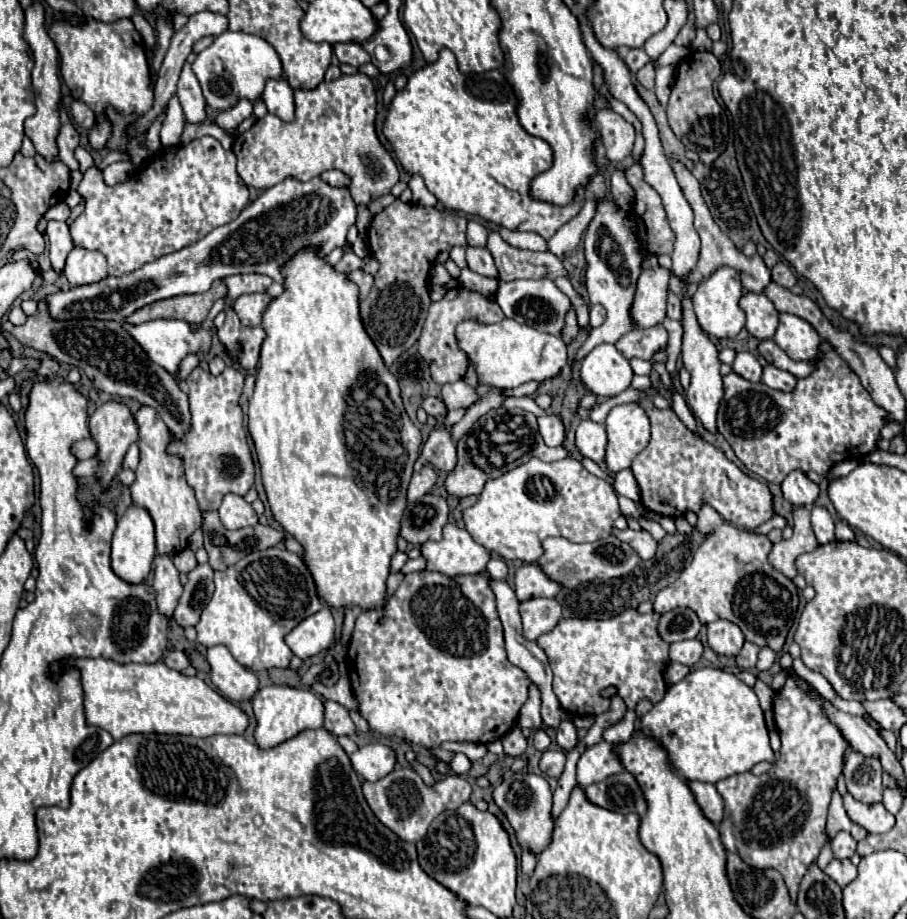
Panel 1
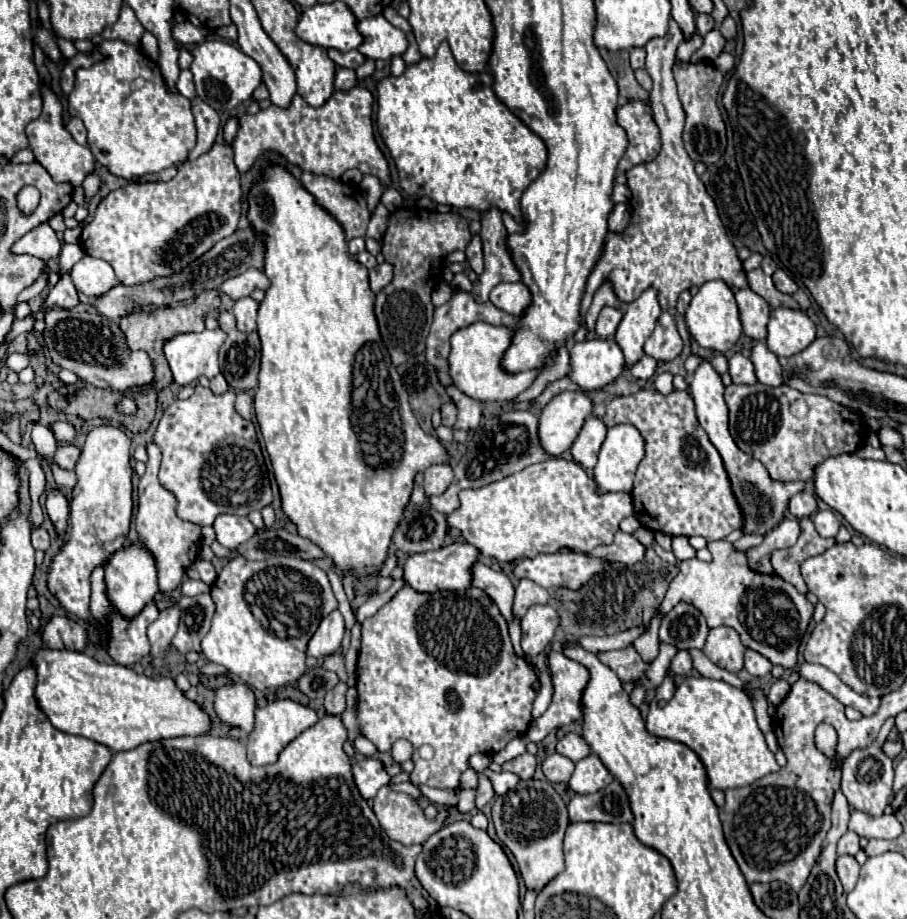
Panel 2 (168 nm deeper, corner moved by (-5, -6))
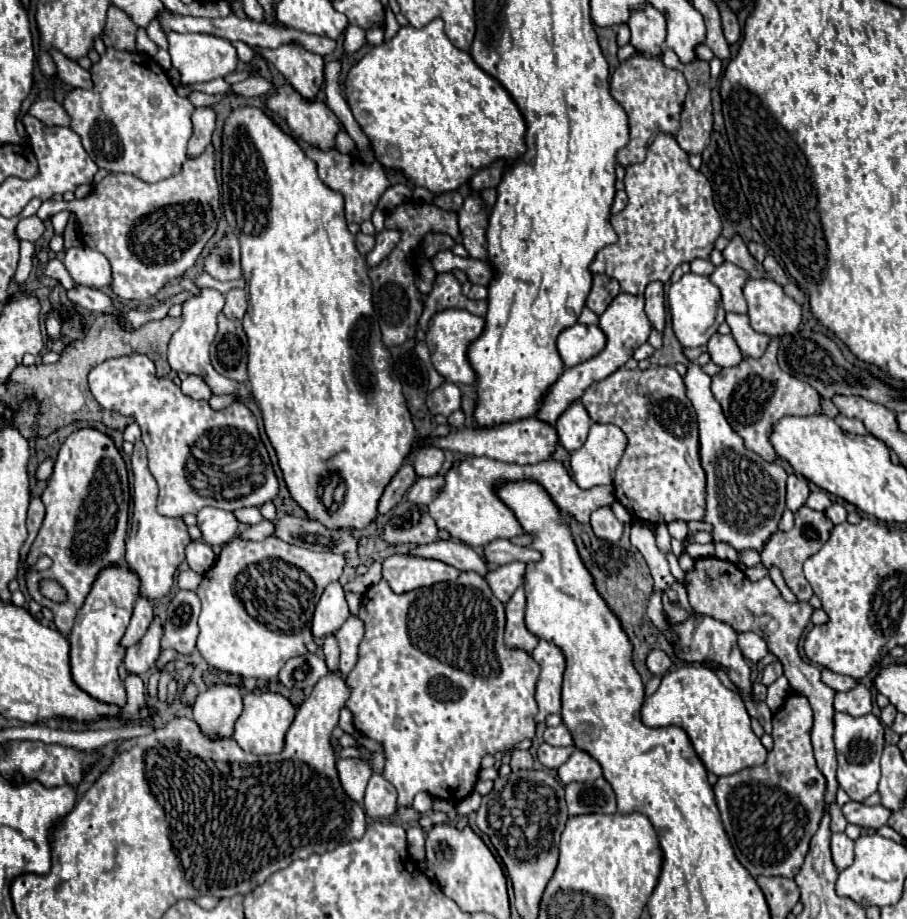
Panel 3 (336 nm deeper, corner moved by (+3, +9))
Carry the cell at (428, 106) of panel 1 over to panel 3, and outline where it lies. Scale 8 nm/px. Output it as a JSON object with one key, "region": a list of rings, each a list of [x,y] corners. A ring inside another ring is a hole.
{"region":[[[432,19],[422,29],[412,25],[400,27],[390,41],[372,47],[348,71],[344,87],[348,105],[372,143],[374,157],[388,169],[398,167],[408,181],[426,187],[434,195],[456,191],[478,171],[478,167],[488,167],[496,159],[514,161],[526,151],[526,123],[516,103],[496,79],[472,61],[468,51],[456,49],[448,41],[442,19]]]}

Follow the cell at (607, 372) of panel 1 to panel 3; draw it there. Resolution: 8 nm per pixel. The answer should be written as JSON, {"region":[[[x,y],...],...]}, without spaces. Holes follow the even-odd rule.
{"region":[[[582,323],[564,329],[556,341],[558,353],[566,367],[574,367],[582,361],[592,359],[604,349],[604,345],[606,335],[602,333],[602,329],[598,325],[582,325]]]}

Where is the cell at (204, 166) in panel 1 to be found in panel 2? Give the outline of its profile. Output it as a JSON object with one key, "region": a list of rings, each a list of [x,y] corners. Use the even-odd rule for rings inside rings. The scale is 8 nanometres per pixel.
{"region":[[[214,144],[194,162],[184,162],[176,178],[168,182],[144,182],[118,188],[98,204],[94,220],[82,230],[82,246],[86,254],[106,260],[120,284],[140,284],[154,276],[168,276],[186,268],[192,260],[208,252],[218,240],[230,236],[238,228],[242,214],[240,172],[234,164],[232,148]]]}

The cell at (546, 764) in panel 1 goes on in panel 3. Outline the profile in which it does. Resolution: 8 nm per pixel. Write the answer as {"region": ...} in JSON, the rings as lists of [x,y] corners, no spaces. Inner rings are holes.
{"region":[[[542,743],[538,747],[538,761],[548,769],[558,769],[562,763],[568,761],[572,751],[574,751],[574,745],[572,747],[554,747],[554,745]]]}

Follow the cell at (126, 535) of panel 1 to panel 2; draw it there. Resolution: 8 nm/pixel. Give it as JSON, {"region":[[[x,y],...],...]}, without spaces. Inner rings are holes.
{"region":[[[136,540],[128,548],[116,550],[112,554],[112,558],[108,560],[108,566],[106,566],[108,594],[112,598],[112,604],[126,618],[136,616],[144,608],[144,604],[148,604],[154,598],[154,594],[158,592],[156,580],[158,580],[158,576],[156,576],[156,560],[154,560],[152,552],[148,552],[148,548],[144,548],[144,544],[140,540]]]}

